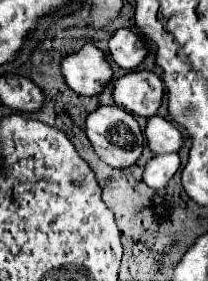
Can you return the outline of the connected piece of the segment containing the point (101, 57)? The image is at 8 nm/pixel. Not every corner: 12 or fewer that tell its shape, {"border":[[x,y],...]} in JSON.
{"border":[[93,43],[65,57],[67,85],[87,97],[113,79],[105,53]]}

